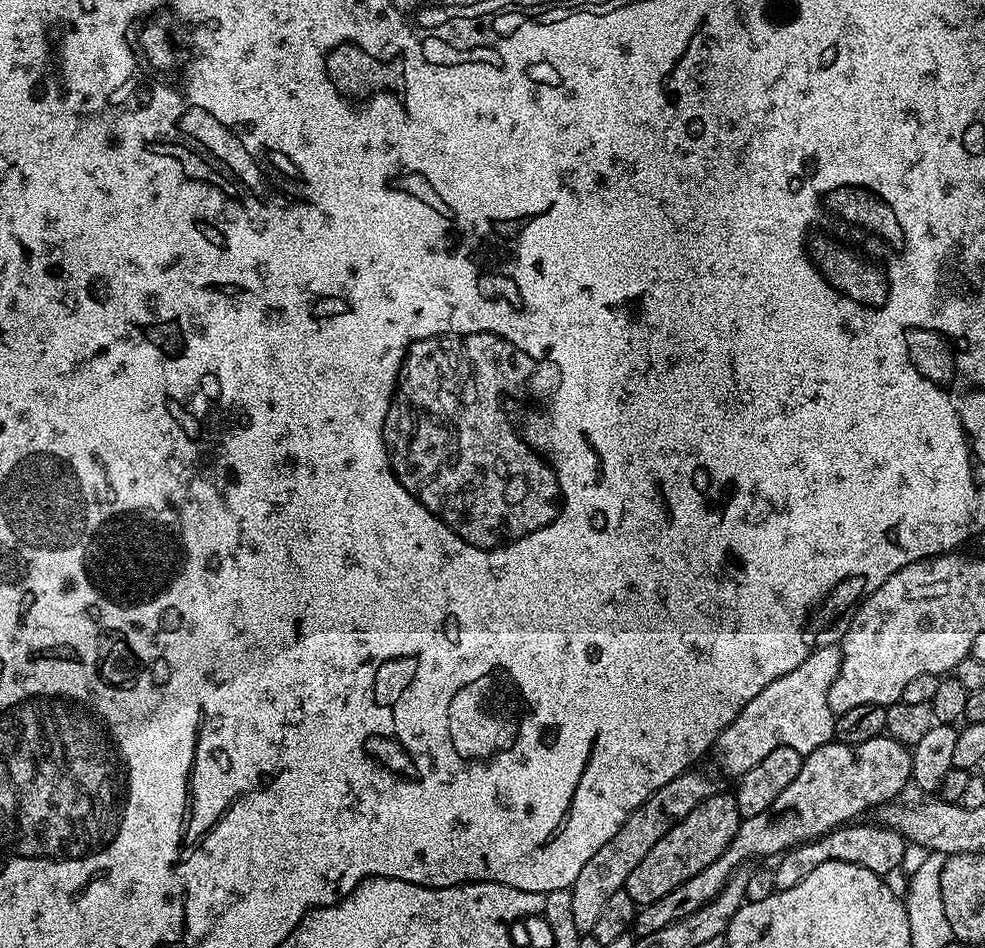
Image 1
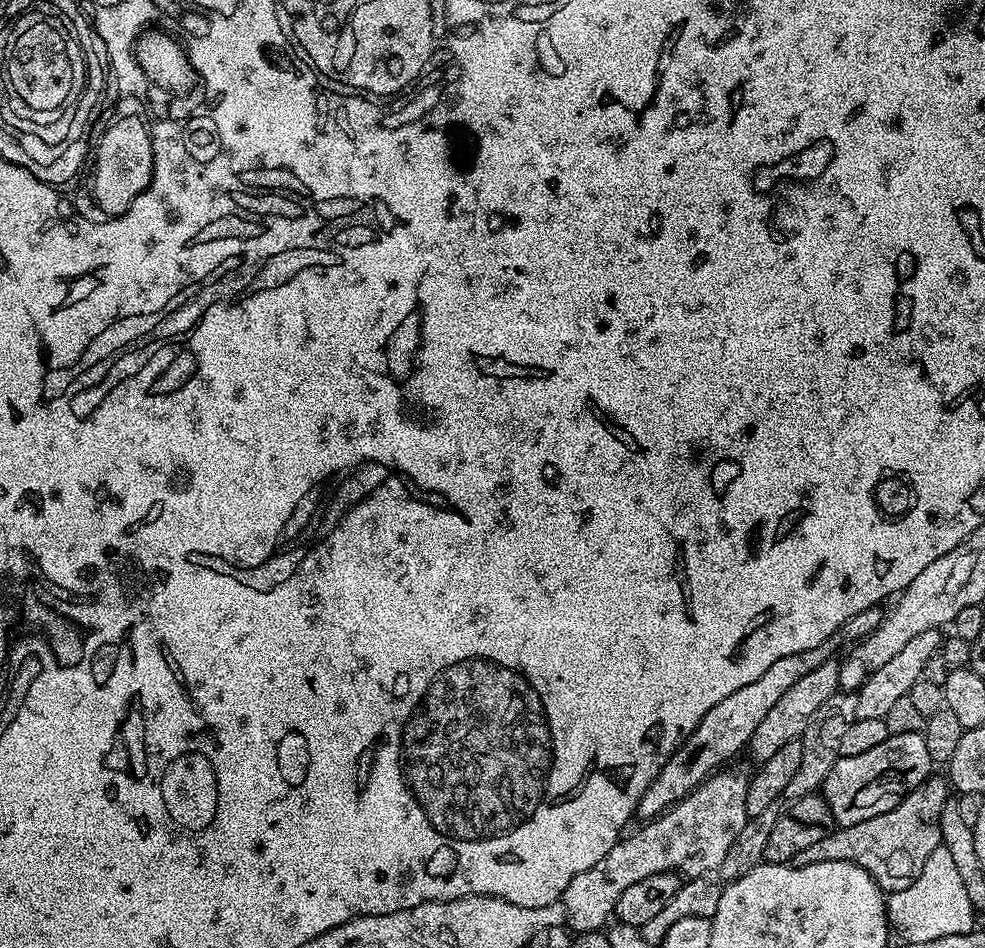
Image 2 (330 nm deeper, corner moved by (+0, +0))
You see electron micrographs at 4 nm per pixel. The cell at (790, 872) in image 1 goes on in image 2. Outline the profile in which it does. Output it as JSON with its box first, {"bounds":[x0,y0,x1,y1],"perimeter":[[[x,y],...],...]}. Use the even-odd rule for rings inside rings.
{"bounds":[796,774,950,893],"perimeter":[[[929,774],[914,791],[902,798],[902,802],[898,802],[898,806],[894,806],[894,810],[866,818],[866,822],[854,822],[854,826],[833,828],[822,842],[796,856],[796,867],[810,866],[814,862],[850,862],[866,870],[885,893],[906,890],[906,886],[922,874],[926,858],[941,847],[940,823],[942,810],[950,803],[950,781],[947,775],[936,775]]]}

